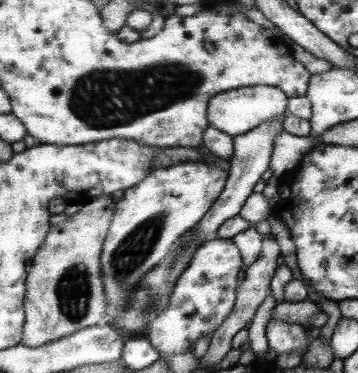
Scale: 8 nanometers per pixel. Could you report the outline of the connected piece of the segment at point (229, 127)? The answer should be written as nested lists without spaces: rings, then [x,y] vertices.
[[[243,86],[220,94],[213,94],[208,99],[206,118],[209,126],[233,137],[247,134],[259,123],[268,122],[275,118],[283,119],[286,115],[287,103],[288,96],[277,86]]]

